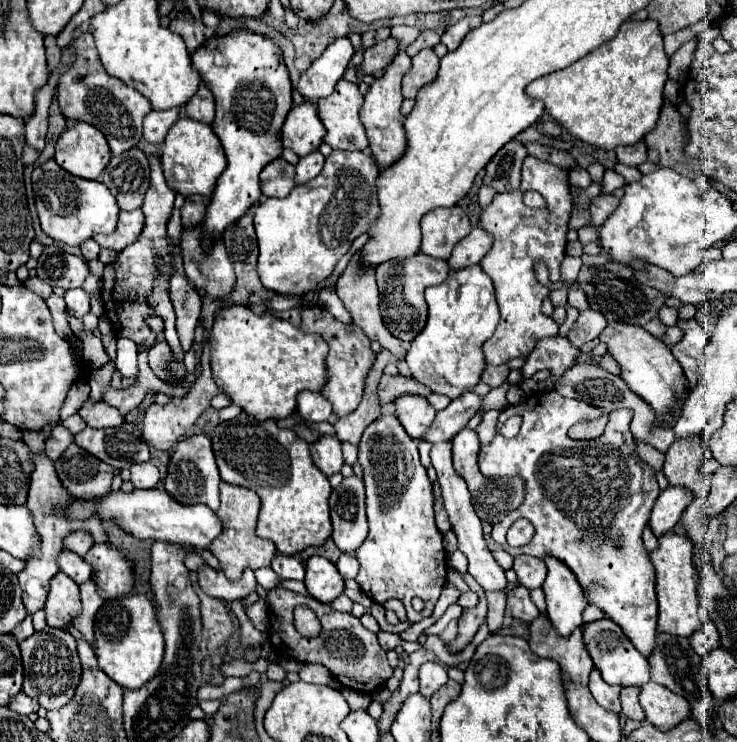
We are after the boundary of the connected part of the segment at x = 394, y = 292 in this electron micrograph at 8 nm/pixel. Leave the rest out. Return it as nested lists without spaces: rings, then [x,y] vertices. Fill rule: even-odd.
[[[416,252],[410,258],[404,260],[386,260],[376,268],[376,280],[380,290],[380,312],[384,318],[386,328],[402,342],[412,342],[426,326],[428,308],[424,302],[424,290],[428,286],[442,284],[448,276],[448,262],[430,258],[422,252]]]

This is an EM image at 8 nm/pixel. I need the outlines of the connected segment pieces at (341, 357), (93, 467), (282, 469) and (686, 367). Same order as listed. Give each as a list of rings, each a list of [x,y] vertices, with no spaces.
[[[322,304],[302,308],[302,324],[300,324],[300,328],[304,332],[320,334],[328,342],[328,346],[330,346],[330,354],[326,358],[326,364],[328,364],[328,384],[324,386],[322,394],[330,400],[330,404],[334,408],[334,414],[338,418],[342,418],[342,416],[354,412],[356,406],[362,400],[366,376],[368,376],[368,372],[372,370],[372,366],[376,362],[376,354],[370,348],[370,340],[366,338],[366,334],[358,326],[344,324],[344,322],[336,320]]]
[[[70,444],[56,460],[56,472],[64,488],[74,496],[90,500],[112,492],[114,470],[76,444]]]
[[[246,412],[238,418],[214,426],[212,450],[224,482],[254,490],[260,500],[258,530],[260,538],[268,538],[282,554],[298,554],[308,546],[320,546],[332,534],[328,498],[330,482],[314,466],[308,444],[294,430],[280,428],[276,420],[258,422]]]
[[[678,320],[678,326],[684,330],[684,338],[672,346],[672,354],[680,362],[684,376],[688,380],[688,386],[694,388],[698,384],[698,372],[696,372],[698,358],[704,352],[710,338],[696,320],[688,320],[688,322]]]

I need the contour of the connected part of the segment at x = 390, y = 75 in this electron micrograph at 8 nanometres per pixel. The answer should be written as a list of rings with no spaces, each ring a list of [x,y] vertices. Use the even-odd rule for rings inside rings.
[[[395,26],[391,28],[391,36],[399,43],[398,56],[386,68],[386,74],[382,78],[374,80],[368,94],[364,96],[364,106],[360,108],[360,120],[366,128],[370,152],[372,152],[372,158],[374,158],[380,172],[384,168],[390,168],[392,164],[396,164],[404,156],[406,146],[408,146],[406,134],[404,134],[404,128],[402,128],[402,114],[400,114],[400,106],[402,106],[402,100],[404,100],[402,98],[402,78],[410,70],[410,64],[412,64],[410,56],[406,54],[406,48],[416,40],[419,34],[420,30],[416,27]]]

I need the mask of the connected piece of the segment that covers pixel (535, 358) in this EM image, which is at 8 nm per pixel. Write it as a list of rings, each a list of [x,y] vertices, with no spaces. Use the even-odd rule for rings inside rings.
[[[544,338],[526,358],[522,376],[532,378],[538,370],[550,370],[556,378],[560,378],[568,368],[572,368],[578,362],[580,354],[580,348],[574,348],[574,344],[570,344],[568,338]]]

